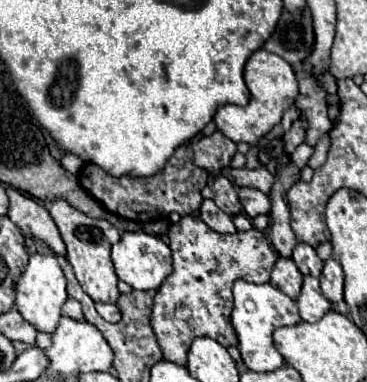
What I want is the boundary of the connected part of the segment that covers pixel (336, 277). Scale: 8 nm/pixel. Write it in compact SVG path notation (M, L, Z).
M334 259L324 261L324 269L320 275L320 287L328 301L340 303L344 299L344 273L338 261Z

